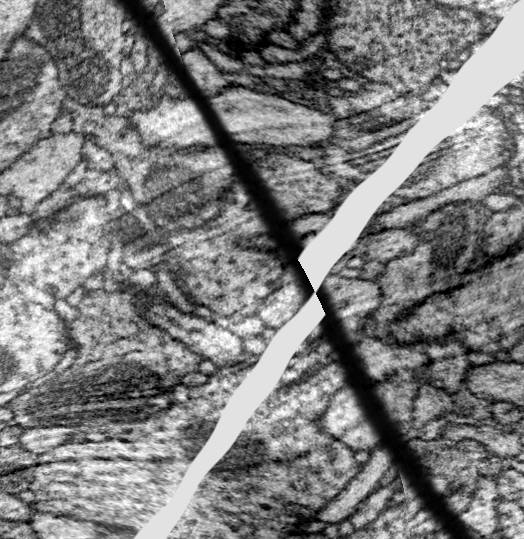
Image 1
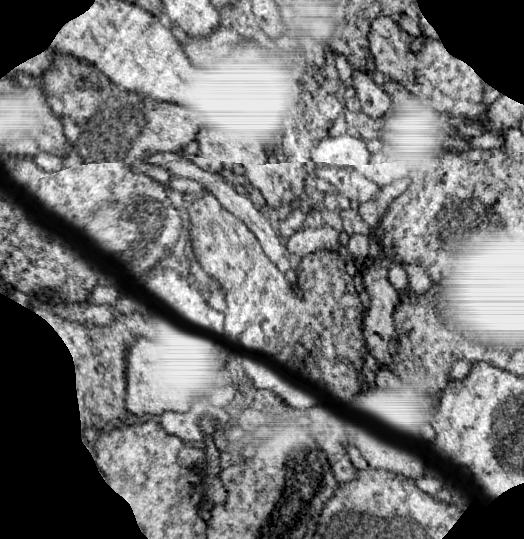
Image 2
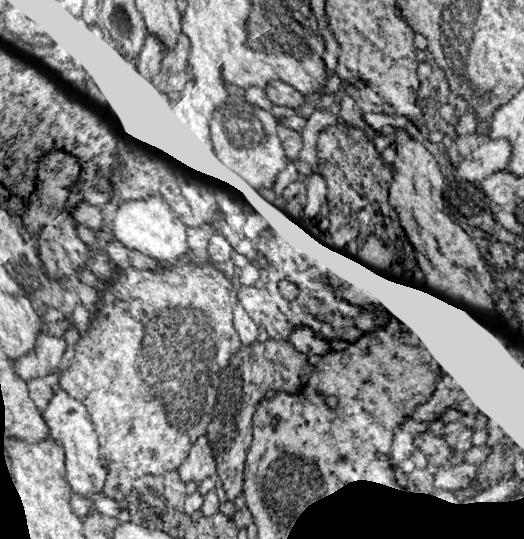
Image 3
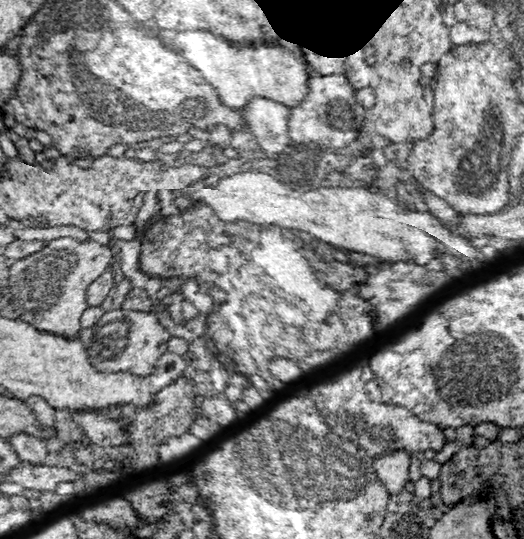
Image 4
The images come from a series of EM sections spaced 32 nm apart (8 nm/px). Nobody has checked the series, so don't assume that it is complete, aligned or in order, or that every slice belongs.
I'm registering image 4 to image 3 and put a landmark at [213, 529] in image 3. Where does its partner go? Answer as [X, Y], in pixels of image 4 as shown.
[454, 473]

